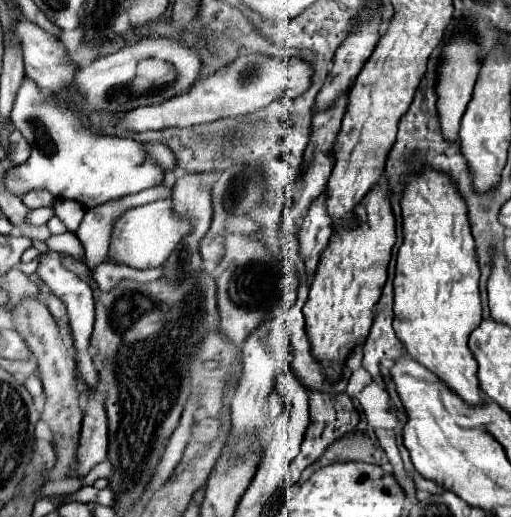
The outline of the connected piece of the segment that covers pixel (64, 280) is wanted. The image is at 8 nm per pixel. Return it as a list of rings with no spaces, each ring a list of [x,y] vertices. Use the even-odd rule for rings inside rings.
[[[49,251],[45,255],[39,257],[39,267],[37,267],[37,275],[39,279],[51,289],[51,293],[55,297],[59,297],[69,313],[69,325],[71,325],[71,333],[75,339],[75,361],[77,361],[77,373],[79,373],[79,381],[85,383],[87,387],[95,387],[97,381],[97,371],[93,367],[91,361],[91,353],[89,349],[89,337],[91,337],[91,329],[93,329],[93,319],[95,319],[95,301],[93,299],[93,290],[86,281],[83,281],[75,271],[67,269],[63,265],[63,255]]]

